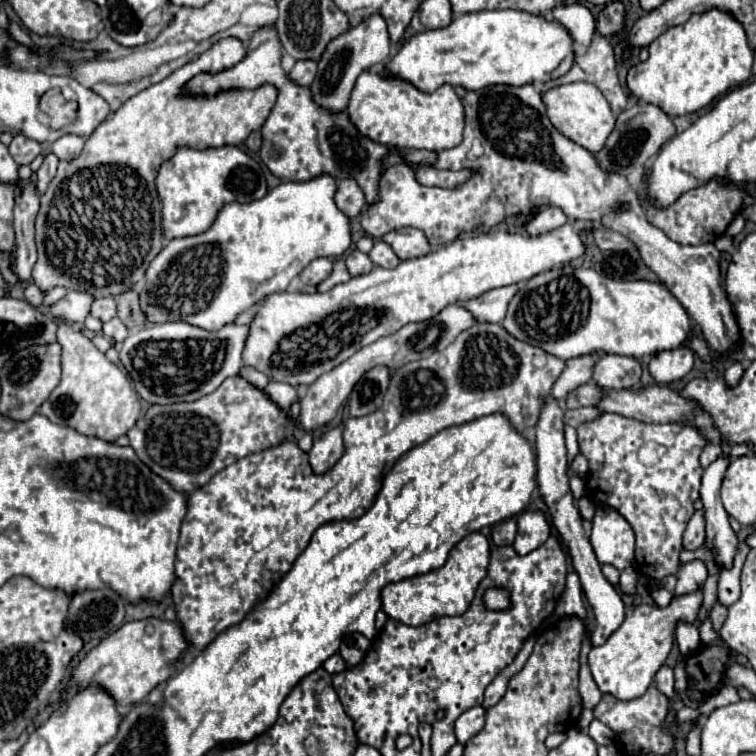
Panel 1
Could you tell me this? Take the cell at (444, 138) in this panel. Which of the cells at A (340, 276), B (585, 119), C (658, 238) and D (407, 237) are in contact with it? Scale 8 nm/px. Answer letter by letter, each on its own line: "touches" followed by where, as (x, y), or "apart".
A: apart
B: apart
C: touches (463, 130)
D: apart

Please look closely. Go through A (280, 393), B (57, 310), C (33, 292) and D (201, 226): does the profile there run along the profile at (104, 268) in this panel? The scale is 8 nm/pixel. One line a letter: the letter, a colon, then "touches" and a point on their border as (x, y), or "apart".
A: apart
B: touches (83, 291)
C: touches (38, 287)
D: touches (169, 159)

